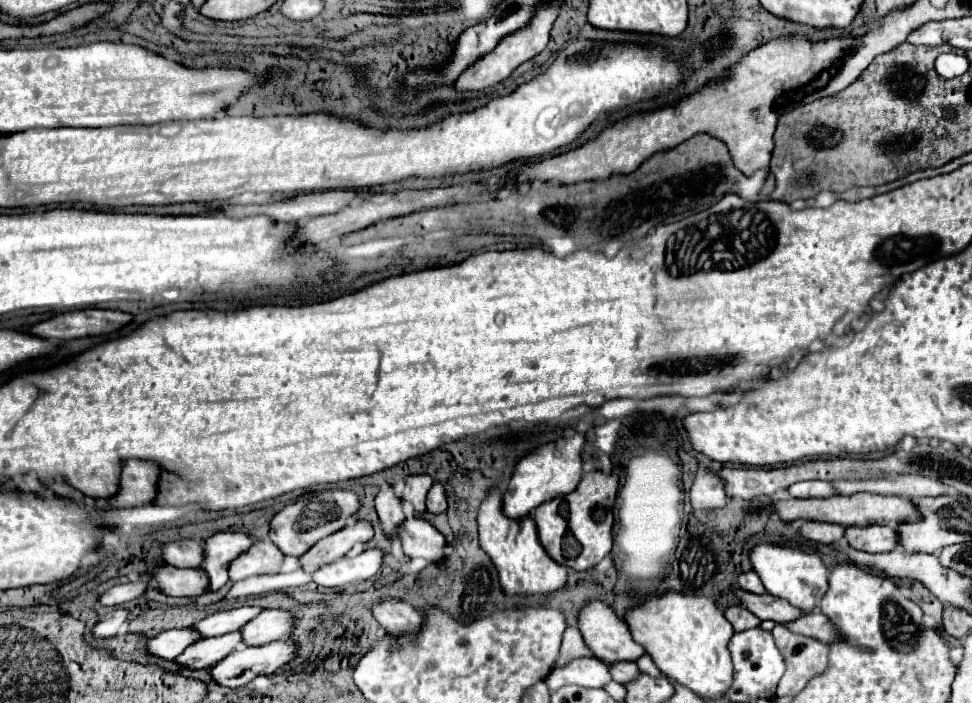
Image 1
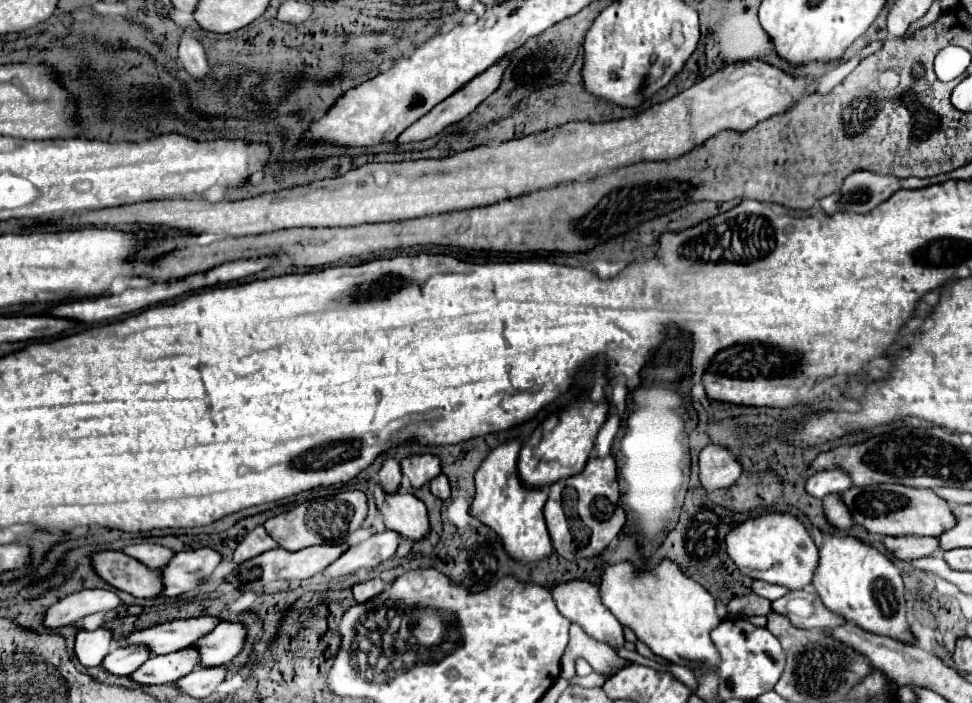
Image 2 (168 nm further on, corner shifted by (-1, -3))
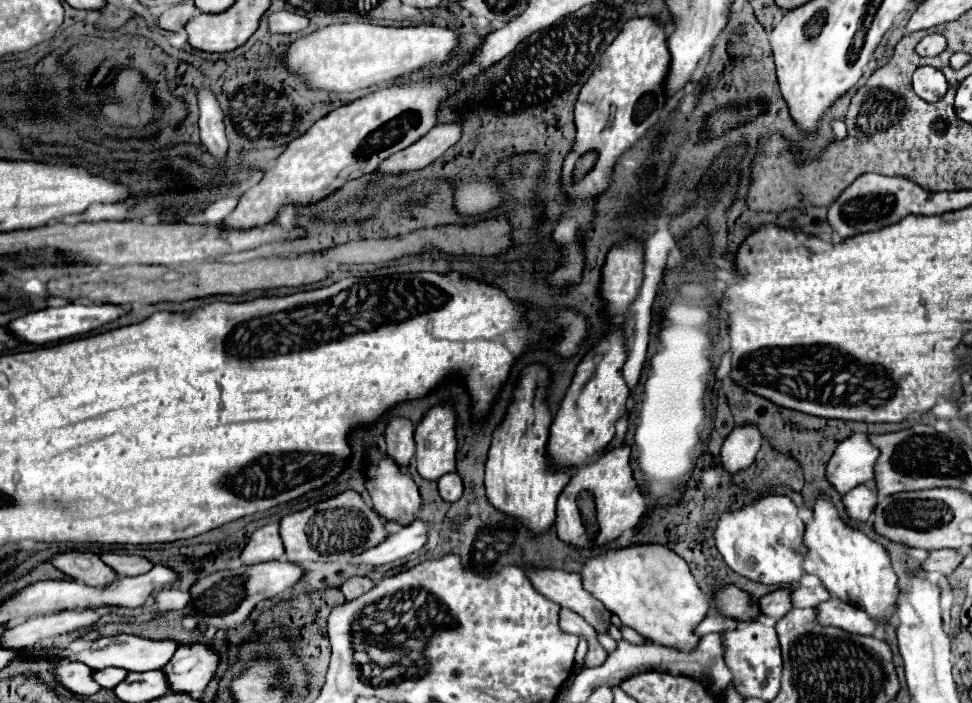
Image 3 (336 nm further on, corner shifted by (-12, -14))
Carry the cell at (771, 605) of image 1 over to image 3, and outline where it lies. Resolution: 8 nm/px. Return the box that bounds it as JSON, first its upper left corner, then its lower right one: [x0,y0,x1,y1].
[815,598,877,636]

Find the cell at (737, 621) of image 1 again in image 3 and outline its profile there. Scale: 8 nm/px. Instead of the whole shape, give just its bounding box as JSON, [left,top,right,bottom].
[759,590,791,618]

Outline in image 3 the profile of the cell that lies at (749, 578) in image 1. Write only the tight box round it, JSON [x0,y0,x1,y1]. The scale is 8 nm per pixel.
[791,580,829,608]

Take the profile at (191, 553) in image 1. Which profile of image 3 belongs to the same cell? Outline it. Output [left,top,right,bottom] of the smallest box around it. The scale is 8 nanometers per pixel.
[101,552,155,576]

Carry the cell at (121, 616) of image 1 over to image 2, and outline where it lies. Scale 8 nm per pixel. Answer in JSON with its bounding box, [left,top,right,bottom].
[74,627,114,667]

